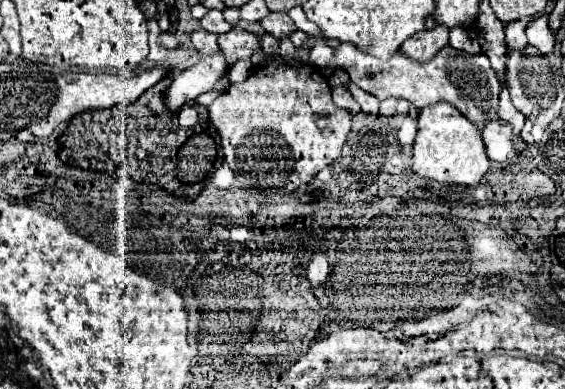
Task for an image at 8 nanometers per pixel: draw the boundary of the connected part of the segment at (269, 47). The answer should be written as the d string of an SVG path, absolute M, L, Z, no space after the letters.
M269 33L261 35L261 49L265 55L279 55L279 41L275 41Z

